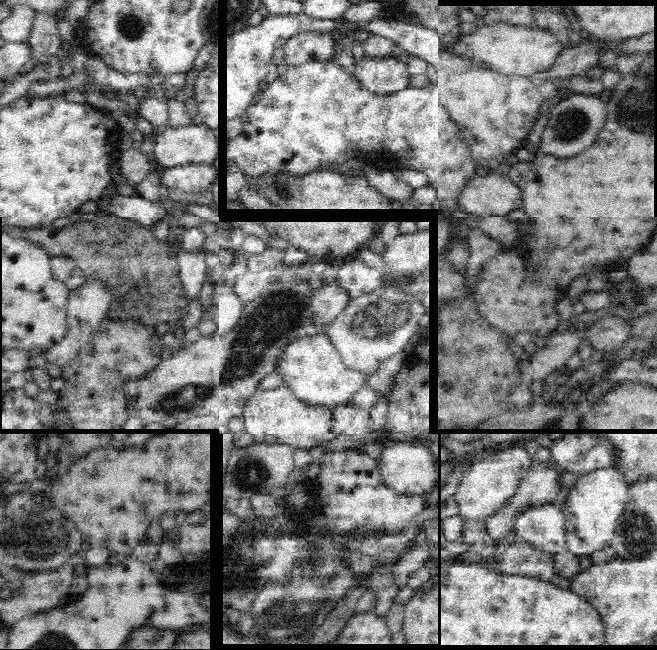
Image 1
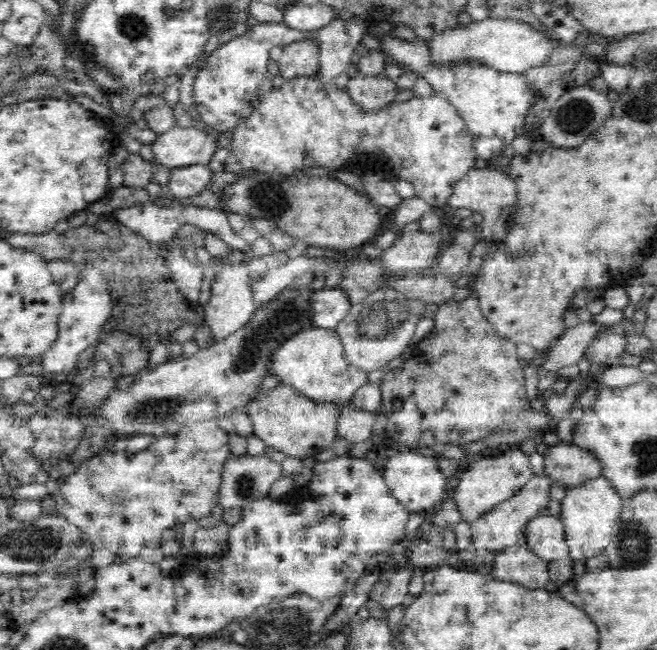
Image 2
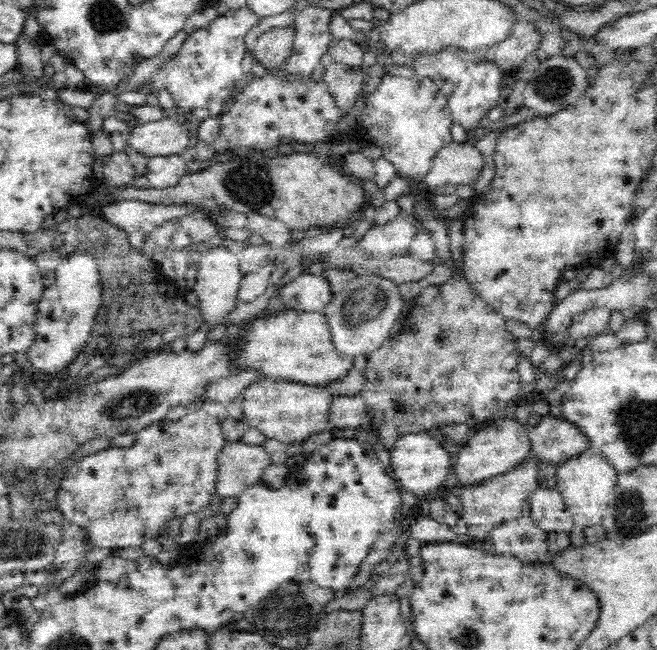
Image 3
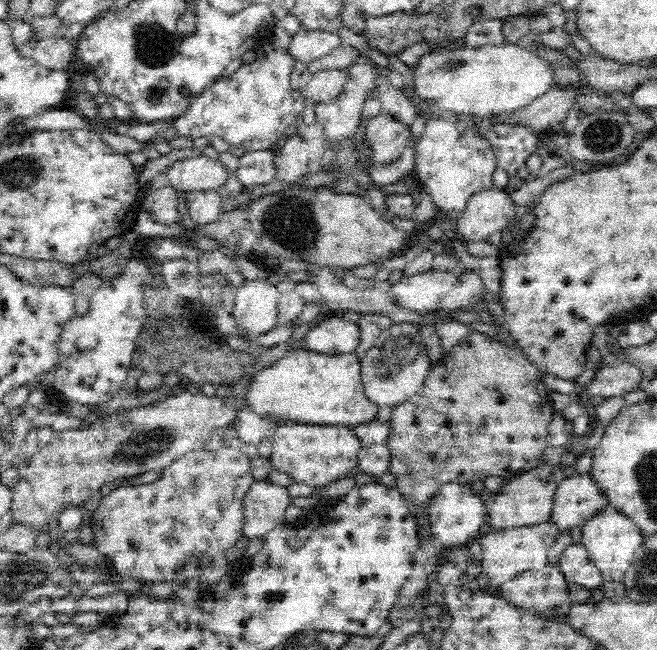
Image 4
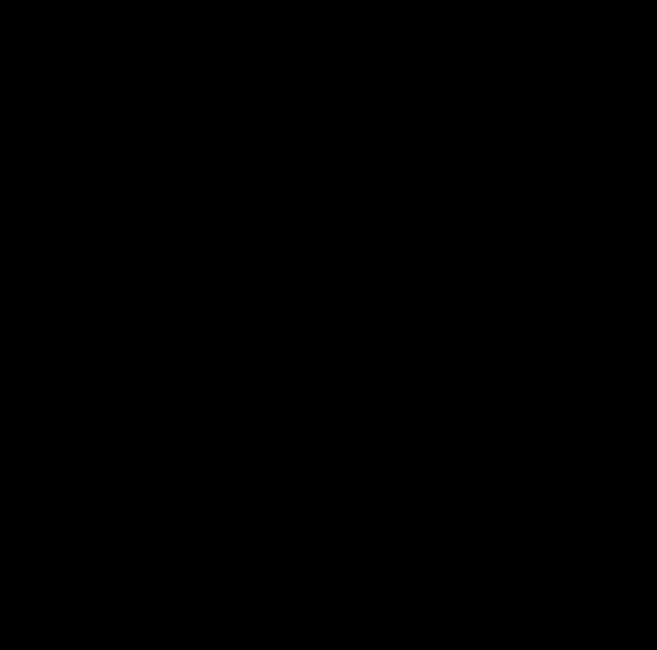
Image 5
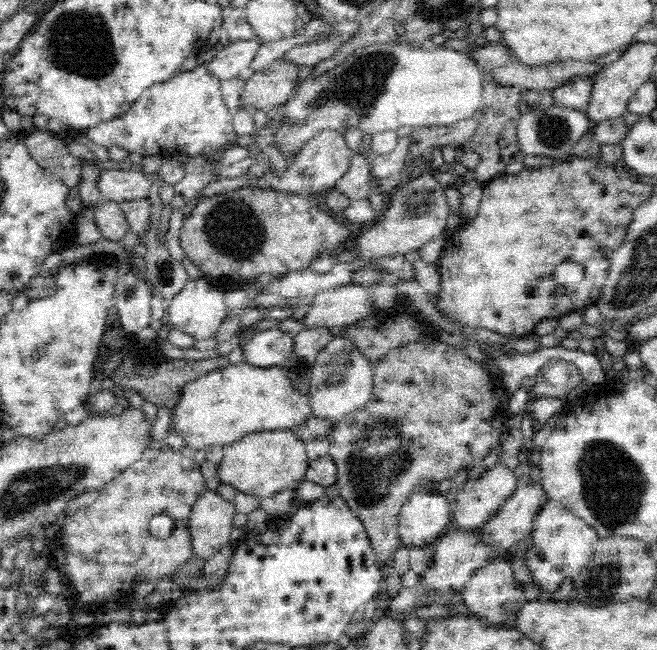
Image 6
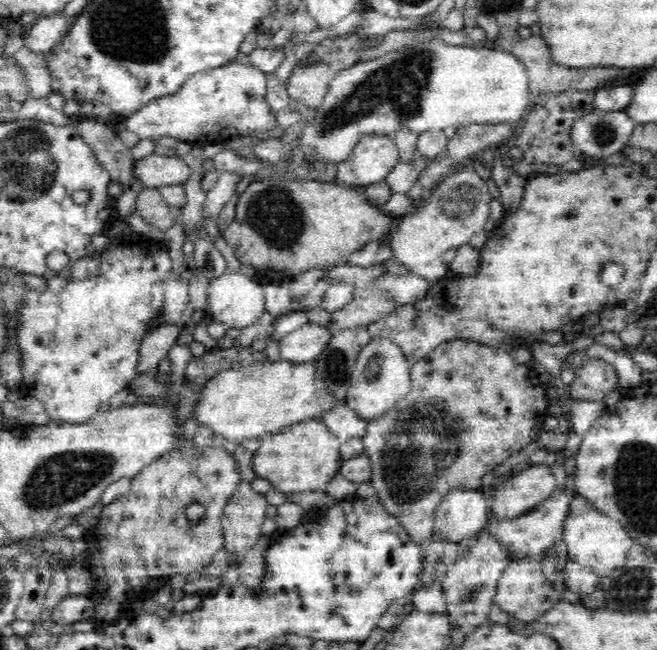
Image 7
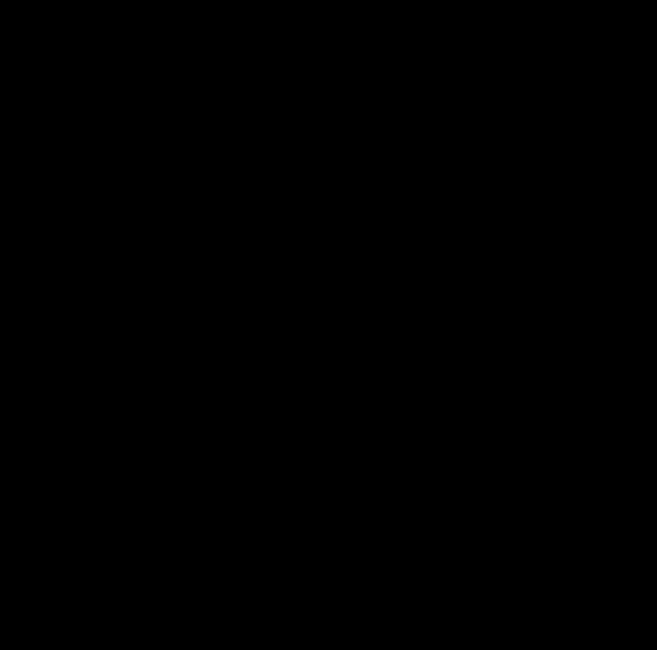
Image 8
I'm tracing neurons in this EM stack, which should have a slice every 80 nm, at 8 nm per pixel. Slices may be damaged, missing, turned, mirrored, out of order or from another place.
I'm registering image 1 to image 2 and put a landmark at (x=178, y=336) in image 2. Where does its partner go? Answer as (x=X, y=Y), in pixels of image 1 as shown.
(x=180, y=331)

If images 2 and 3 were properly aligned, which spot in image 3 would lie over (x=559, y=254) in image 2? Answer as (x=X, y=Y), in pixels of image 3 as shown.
(x=544, y=224)

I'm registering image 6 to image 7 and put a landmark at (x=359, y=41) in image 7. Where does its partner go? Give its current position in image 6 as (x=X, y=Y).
(x=309, y=50)

